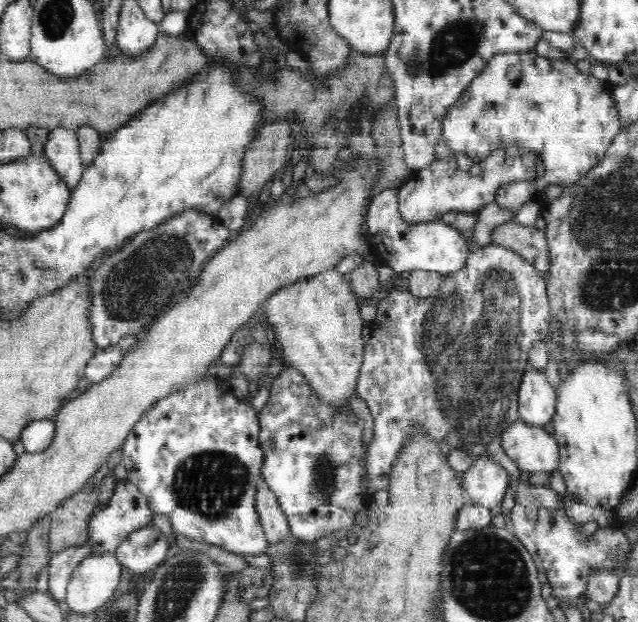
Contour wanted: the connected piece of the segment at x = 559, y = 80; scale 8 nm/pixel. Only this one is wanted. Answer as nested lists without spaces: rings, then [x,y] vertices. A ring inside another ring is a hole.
[[[535,50],[525,52],[498,53],[487,62],[486,67],[474,78],[465,93],[448,109],[442,121],[441,136],[448,147],[456,153],[465,153],[473,162],[484,161],[490,153],[505,147],[526,147],[541,157],[544,174],[537,180],[505,183],[495,195],[498,206],[514,214],[536,195],[542,196],[548,185],[564,185],[582,179],[605,156],[611,141],[622,131],[622,120],[614,104],[612,86],[592,74],[581,73],[576,62],[568,59],[550,59],[536,54]]]

